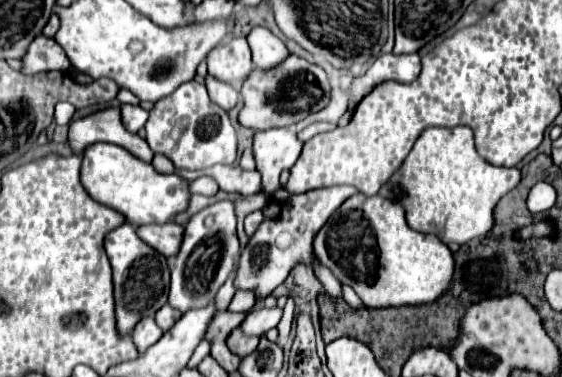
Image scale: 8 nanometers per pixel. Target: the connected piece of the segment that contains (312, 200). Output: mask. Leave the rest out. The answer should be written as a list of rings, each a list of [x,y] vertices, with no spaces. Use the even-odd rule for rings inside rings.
[[[329,187],[329,189],[313,189],[301,195],[291,195],[289,201],[281,205],[281,201],[269,199],[265,207],[265,221],[259,225],[255,235],[251,237],[249,245],[243,249],[239,259],[239,269],[235,277],[237,289],[253,289],[255,295],[267,297],[277,285],[281,285],[291,269],[299,263],[313,265],[315,263],[315,249],[313,239],[319,229],[329,221],[329,217],[341,207],[345,199],[357,193],[355,187]]]

